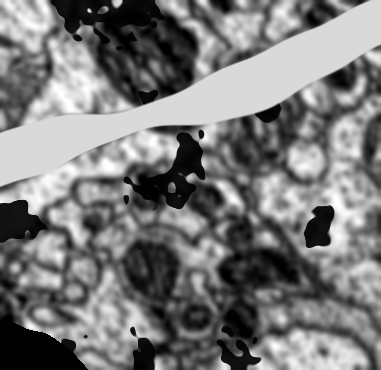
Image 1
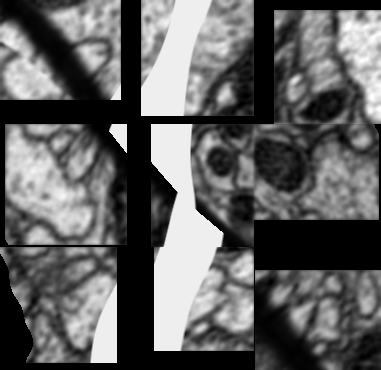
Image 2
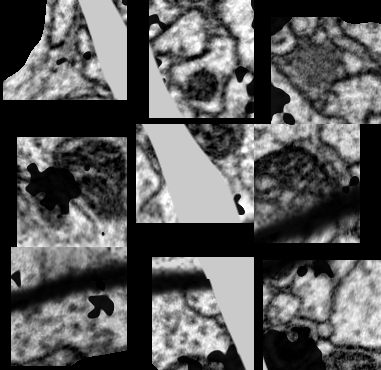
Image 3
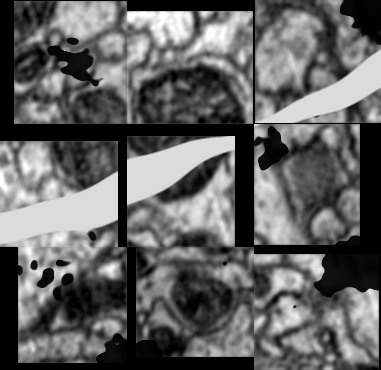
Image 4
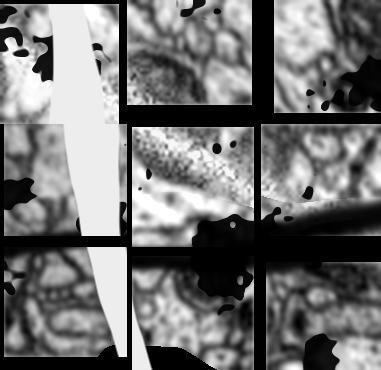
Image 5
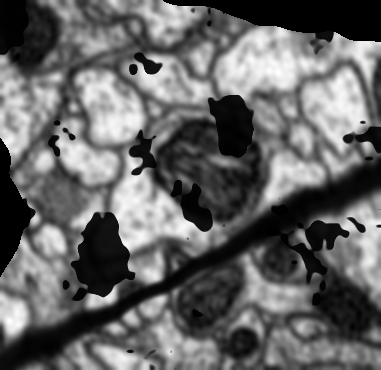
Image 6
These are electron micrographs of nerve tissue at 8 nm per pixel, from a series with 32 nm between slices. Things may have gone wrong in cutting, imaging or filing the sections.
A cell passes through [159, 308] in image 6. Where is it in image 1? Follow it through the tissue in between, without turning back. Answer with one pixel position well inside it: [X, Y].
[86, 269]

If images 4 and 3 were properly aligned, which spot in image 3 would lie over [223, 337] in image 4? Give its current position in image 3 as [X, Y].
[49, 142]

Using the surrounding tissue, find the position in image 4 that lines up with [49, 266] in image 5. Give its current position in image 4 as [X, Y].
[313, 337]

